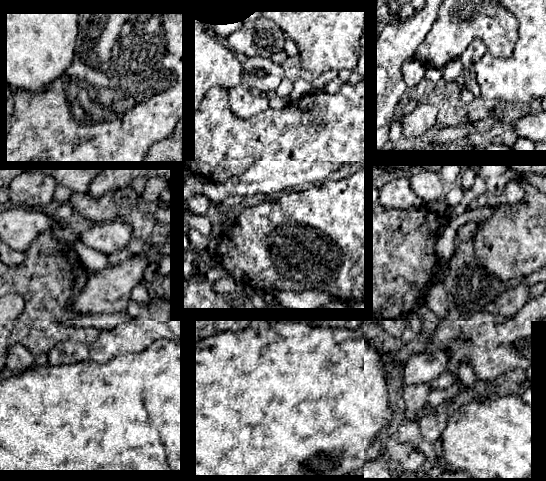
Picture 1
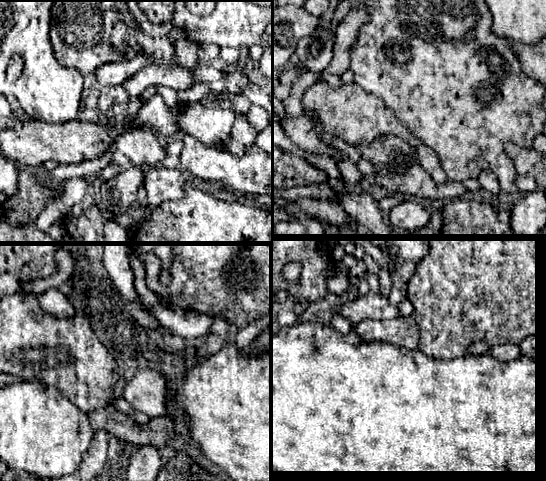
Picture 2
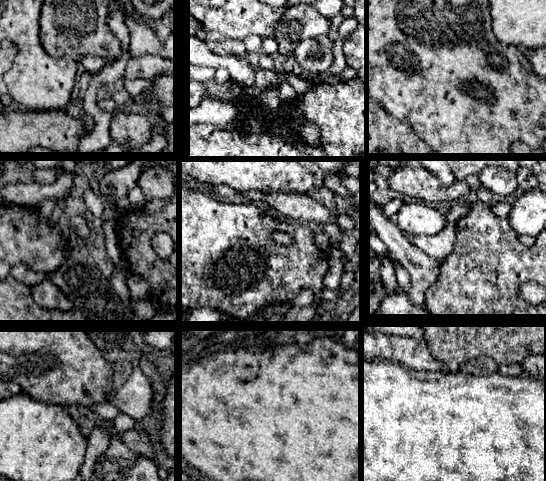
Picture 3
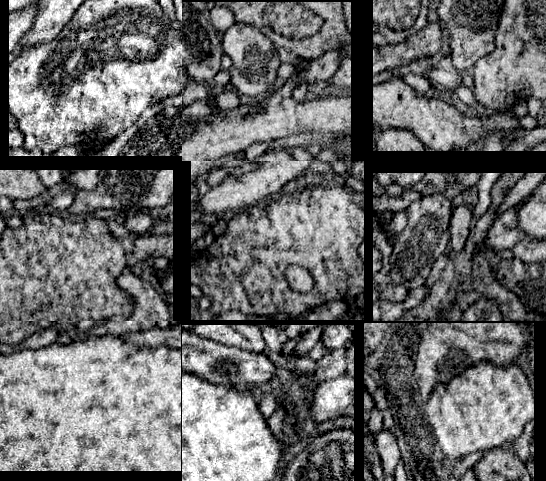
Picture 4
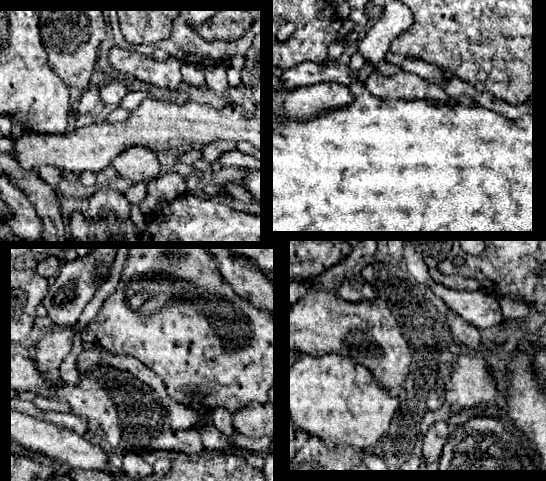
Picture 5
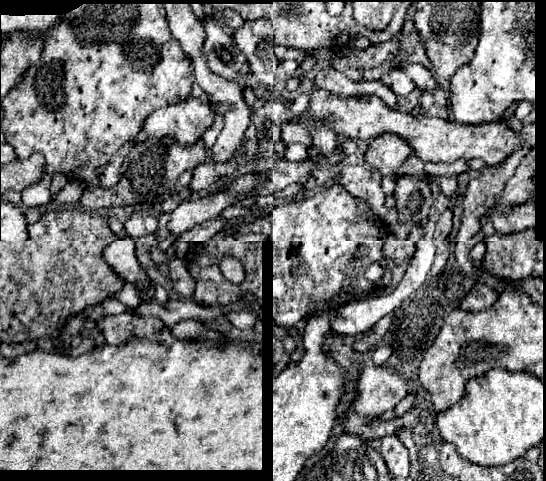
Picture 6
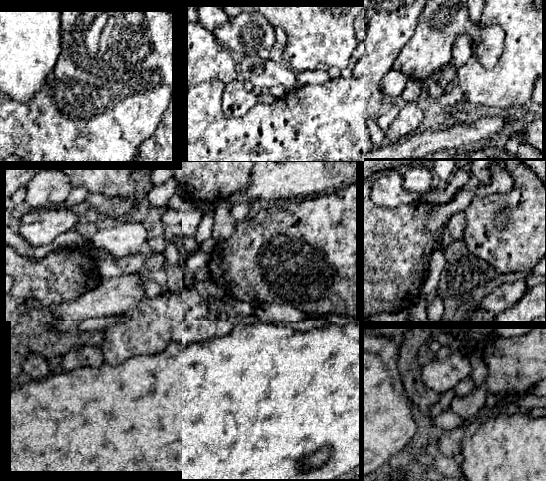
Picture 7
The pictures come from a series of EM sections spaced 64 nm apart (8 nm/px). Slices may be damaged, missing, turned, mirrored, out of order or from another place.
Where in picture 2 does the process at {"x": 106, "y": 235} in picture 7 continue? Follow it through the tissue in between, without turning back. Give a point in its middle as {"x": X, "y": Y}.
{"x": 409, "y": 216}

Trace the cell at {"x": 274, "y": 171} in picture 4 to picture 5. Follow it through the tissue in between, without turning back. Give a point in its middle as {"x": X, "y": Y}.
{"x": 61, "y": 445}

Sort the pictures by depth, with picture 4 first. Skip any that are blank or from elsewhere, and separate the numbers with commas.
4, 5, 6, 2, 3, 1, 7

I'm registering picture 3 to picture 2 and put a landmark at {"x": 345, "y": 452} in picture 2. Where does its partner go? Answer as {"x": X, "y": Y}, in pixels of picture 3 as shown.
{"x": 351, "y": 472}

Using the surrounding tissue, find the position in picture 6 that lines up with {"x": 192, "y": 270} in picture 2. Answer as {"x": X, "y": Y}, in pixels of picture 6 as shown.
{"x": 346, "y": 264}

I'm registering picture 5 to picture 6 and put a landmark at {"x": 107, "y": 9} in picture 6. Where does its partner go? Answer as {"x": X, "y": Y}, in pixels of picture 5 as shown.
{"x": 176, "y": 254}

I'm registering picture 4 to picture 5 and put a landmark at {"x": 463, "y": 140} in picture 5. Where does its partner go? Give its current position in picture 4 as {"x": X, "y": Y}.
{"x": 66, "y": 380}

